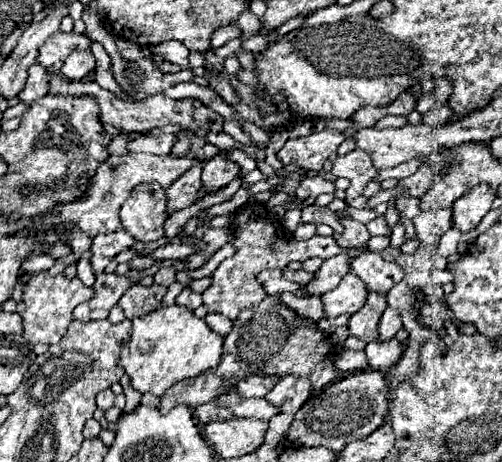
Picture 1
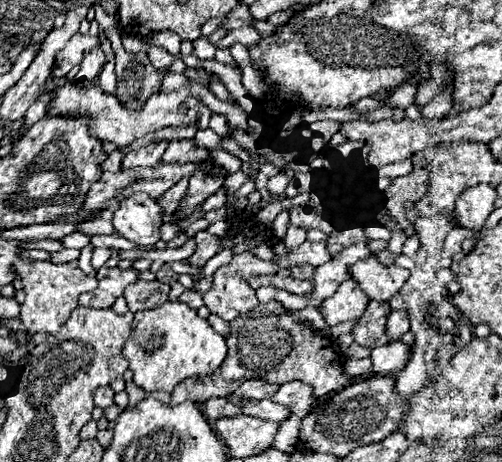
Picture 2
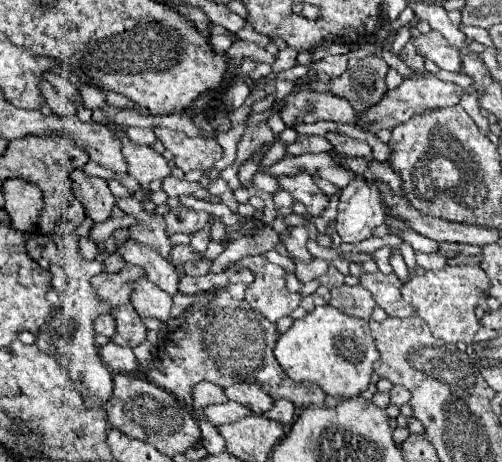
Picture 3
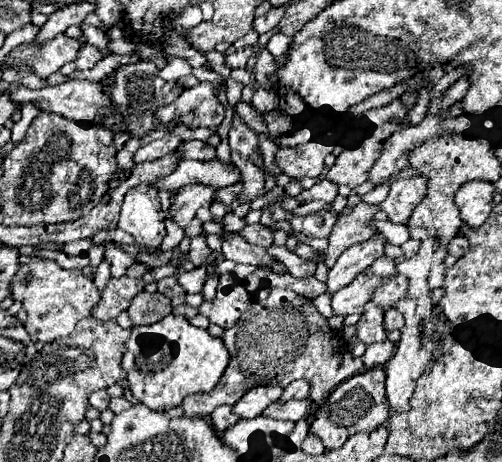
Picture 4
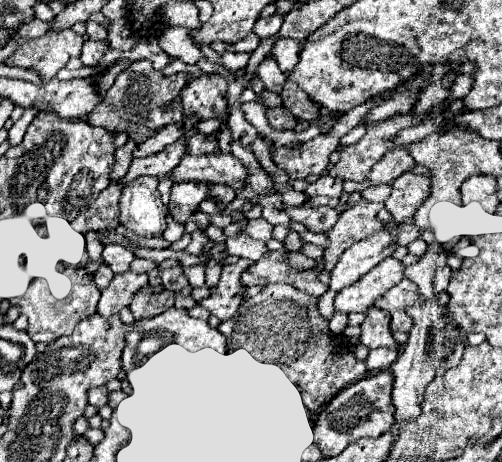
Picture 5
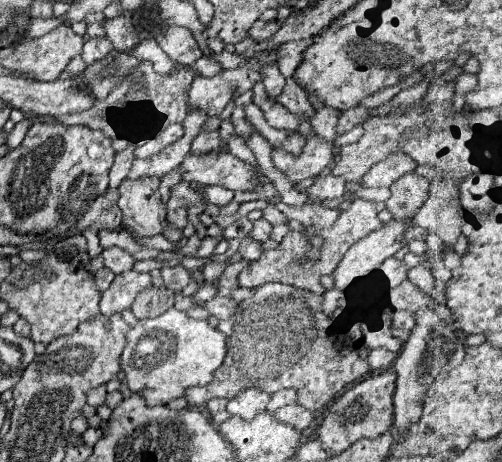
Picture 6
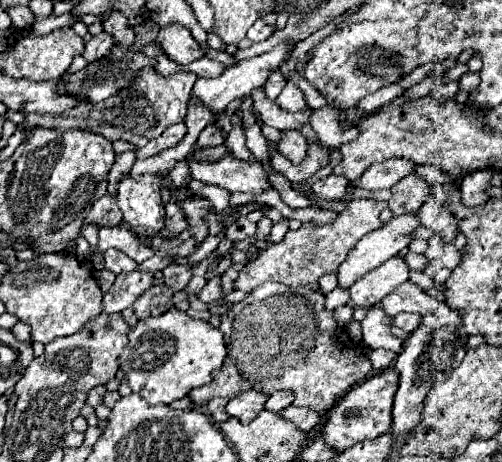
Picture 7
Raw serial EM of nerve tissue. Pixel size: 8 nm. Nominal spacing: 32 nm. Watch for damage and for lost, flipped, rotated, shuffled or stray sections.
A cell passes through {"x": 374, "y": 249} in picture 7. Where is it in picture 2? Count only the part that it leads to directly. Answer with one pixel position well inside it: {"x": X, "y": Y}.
{"x": 327, "y": 278}

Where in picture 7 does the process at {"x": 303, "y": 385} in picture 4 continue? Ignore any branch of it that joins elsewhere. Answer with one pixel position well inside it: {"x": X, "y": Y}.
{"x": 283, "y": 399}

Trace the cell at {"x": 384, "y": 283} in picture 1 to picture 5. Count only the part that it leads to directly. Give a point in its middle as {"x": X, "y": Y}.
{"x": 403, "y": 295}

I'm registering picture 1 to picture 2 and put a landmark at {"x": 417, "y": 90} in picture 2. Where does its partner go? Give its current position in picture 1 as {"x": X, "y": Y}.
{"x": 420, "y": 97}

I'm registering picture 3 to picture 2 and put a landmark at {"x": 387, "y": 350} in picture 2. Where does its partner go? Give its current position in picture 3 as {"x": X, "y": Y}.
{"x": 118, "y": 350}

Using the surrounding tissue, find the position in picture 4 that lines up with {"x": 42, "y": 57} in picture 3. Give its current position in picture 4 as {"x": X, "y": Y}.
{"x": 461, "y": 57}

